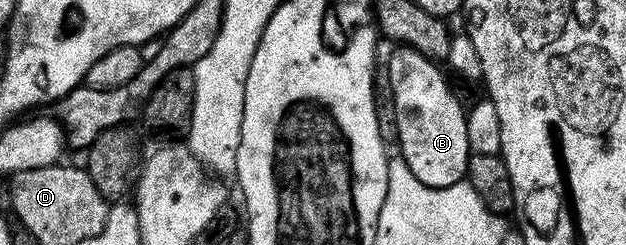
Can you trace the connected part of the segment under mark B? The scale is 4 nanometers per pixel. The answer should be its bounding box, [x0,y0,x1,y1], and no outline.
[386,45,468,187]

